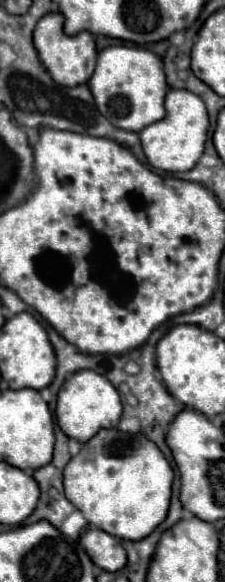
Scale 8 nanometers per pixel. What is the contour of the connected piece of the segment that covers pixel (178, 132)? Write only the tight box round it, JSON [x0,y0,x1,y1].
[139,88,209,173]

